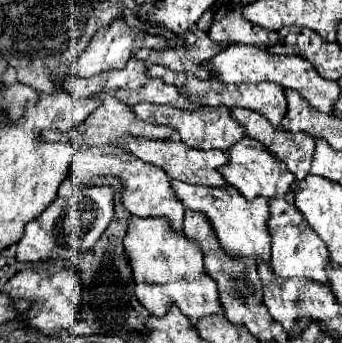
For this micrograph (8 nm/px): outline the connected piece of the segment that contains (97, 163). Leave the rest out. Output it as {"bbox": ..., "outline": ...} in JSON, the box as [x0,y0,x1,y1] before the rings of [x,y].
{"bbox":[70,145,186,231],"outline":[[[112,145],[102,147],[76,147],[74,161],[70,167],[70,179],[74,187],[92,187],[94,177],[112,175],[122,181],[122,205],[136,217],[168,217],[176,231],[182,231],[182,219],[186,209],[178,203],[176,195],[170,191],[170,177],[154,165],[148,165],[128,151],[120,151]]]}

